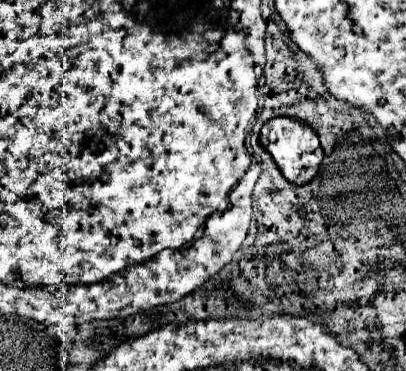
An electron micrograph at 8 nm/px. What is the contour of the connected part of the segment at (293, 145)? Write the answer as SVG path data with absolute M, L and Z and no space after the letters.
M290 117L270 119L268 123L264 123L264 127L260 131L260 143L272 155L274 163L278 165L278 169L282 171L286 181L296 183L296 185L306 185L318 175L318 167L322 163L324 151L320 147L318 135L304 121L290 119Z

